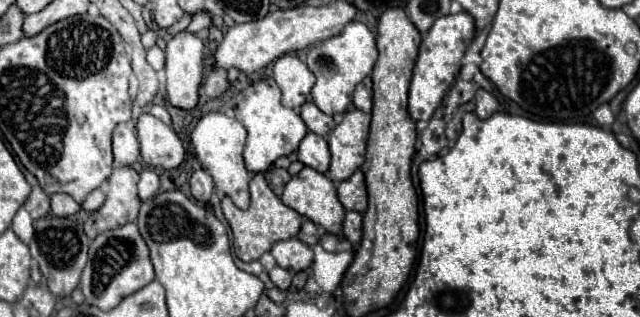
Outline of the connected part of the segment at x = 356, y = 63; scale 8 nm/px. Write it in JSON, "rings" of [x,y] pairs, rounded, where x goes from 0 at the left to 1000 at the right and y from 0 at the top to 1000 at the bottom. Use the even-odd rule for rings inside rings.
{"rings":[[[561,66],[542,73],[530,110],[486,148],[480,167],[480,211],[495,243],[495,256],[486,281],[489,325],[511,363],[539,356],[539,344],[548,325],[555,268],[583,224],[586,192],[589,192],[586,110],[573,91],[573,79],[567,79]]]}

